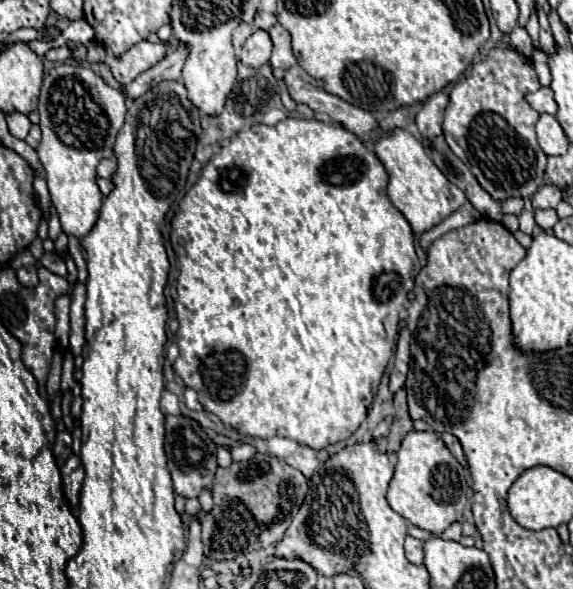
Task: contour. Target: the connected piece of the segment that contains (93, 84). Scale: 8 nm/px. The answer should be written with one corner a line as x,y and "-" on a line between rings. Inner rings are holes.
68,61
68,63
56,63
42,81
40,89
40,129
42,129
42,141
38,145
38,157
46,169
46,183
52,197
54,207
58,209
60,223
64,233
74,235
76,239
84,239
86,233
94,227
94,221
98,221
98,209
102,209
102,193
96,185
96,165
104,157
114,157
114,141
118,137
118,131
124,125
126,117
126,97
122,91
110,87
102,81
100,75
96,75
90,67

